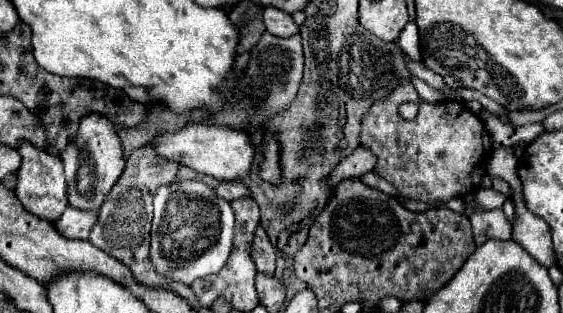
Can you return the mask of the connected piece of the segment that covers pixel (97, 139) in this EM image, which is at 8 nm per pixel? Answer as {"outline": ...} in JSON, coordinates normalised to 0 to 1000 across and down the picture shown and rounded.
{"outline":[[[160,358],[156,371],[142,377],[139,422],[131,447],[114,473],[107,505],[114,518],[114,550],[121,575],[121,645],[139,671],[171,677],[195,601],[220,550],[220,479],[210,447],[206,409],[188,371],[178,371],[174,358]]]}

